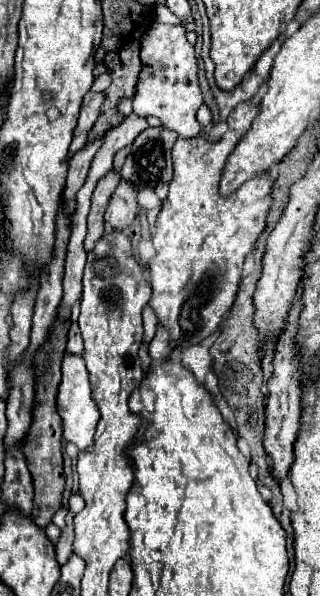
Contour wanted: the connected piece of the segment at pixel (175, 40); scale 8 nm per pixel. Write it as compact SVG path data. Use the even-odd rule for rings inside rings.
M152 23L142 39L140 51L142 71L136 83L136 115L154 115L166 129L176 131L180 137L198 137L202 133L202 125L196 119L196 111L204 99L198 81L198 61L194 57L194 47L186 39L184 27Z

